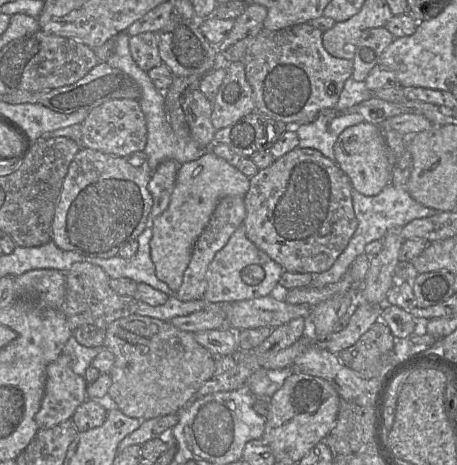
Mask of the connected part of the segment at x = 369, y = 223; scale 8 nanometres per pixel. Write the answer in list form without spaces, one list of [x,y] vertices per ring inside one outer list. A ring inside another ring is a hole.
[[[392,183],[388,184],[375,196],[365,196],[354,188],[352,188],[351,195],[355,216],[358,221],[357,229],[331,268],[319,274],[312,274],[311,285],[314,287],[321,288],[338,282],[347,273],[355,258],[364,253],[366,245],[375,240],[382,240],[391,228],[404,227],[414,219],[430,217],[438,212],[414,200],[406,188],[396,187]]]

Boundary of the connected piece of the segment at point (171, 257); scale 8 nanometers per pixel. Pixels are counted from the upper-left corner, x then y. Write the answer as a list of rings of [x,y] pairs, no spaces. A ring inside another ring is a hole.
[[[210,149],[192,161],[178,164],[175,186],[167,209],[151,220],[150,256],[155,274],[173,291],[177,291],[190,262],[198,237],[207,226],[218,202],[227,196],[244,198],[250,187],[250,178]]]

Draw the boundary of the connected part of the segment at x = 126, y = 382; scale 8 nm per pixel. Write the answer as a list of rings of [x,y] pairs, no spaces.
[[[131,314],[113,321],[103,345],[114,355],[108,404],[140,420],[177,414],[216,373],[216,358],[195,340],[194,333],[153,317]]]

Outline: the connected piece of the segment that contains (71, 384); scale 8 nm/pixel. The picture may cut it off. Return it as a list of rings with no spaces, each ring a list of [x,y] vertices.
[[[60,354],[46,368],[45,392],[35,417],[39,429],[70,420],[78,406],[88,399],[88,383],[72,370],[71,361],[71,357]]]

